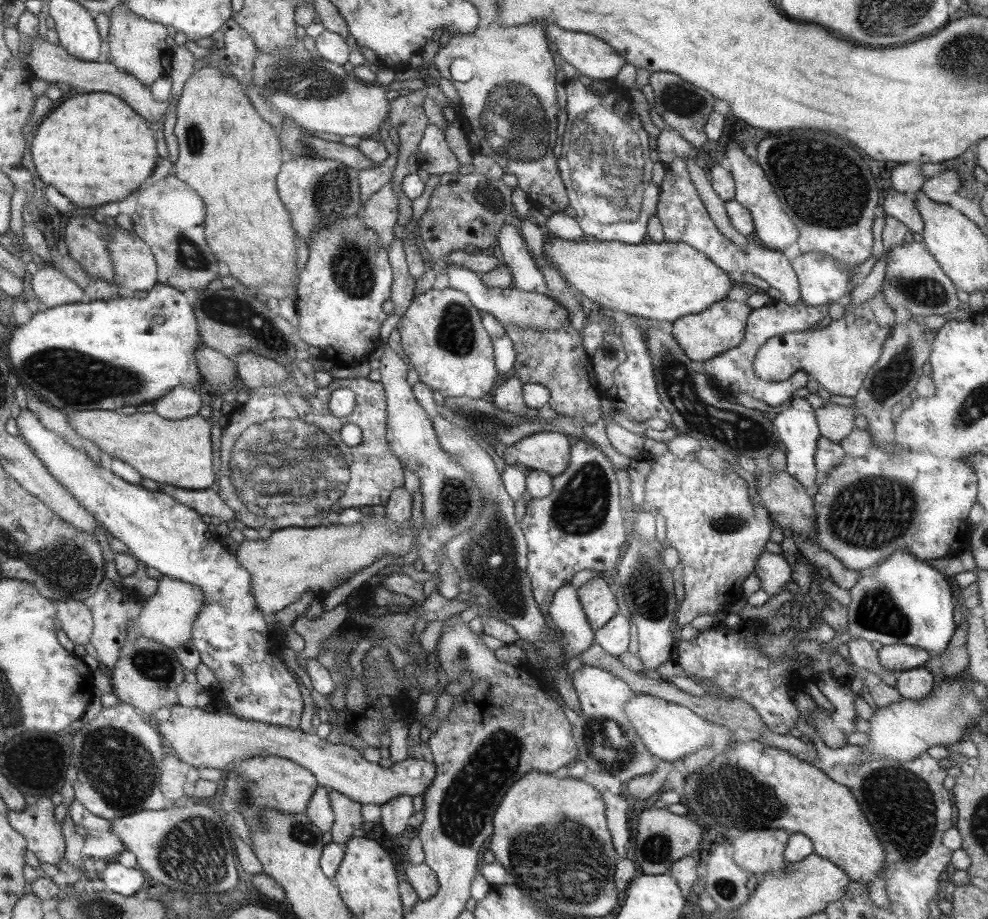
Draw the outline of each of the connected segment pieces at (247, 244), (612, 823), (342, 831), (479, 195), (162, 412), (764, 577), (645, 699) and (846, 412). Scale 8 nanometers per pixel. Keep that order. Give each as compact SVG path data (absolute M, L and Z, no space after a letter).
M202 67L199 70L194 70L191 77L185 80L181 94L178 97L177 114L175 114L176 122L173 129L173 134L178 144L178 159L175 161L172 170L175 173L174 176L179 178L179 181L182 181L187 187L195 190L205 202L205 235L207 244L209 244L219 264L222 265L223 270L233 276L233 278L236 278L240 286L256 289L261 296L260 299L276 301L281 298L293 296L296 289L291 284L291 278L295 274L295 258L293 258L293 254L295 254L295 248L293 248L294 234L293 230L291 230L289 212L286 211L285 205L282 204L278 192L275 192L275 176L278 176L279 166L282 166L282 164L281 148L279 148L279 142L277 142L277 136L275 136L273 128L265 120L261 120L257 116L257 112L253 110L251 102L243 94L243 90L241 90L237 79L233 78L231 74L225 74L225 72L217 70L217 68Z
M598 790L606 803L607 820L611 840L614 840L615 854L618 858L626 856L625 844L632 842L629 839L627 828L628 806L621 796L614 796L609 790Z
M331 790L328 792L328 798L334 814L334 821L329 830L332 841L343 845L351 838L351 832L361 826L361 804Z
M479 173L439 175L419 225L423 246L430 254L428 260L442 260L442 256L467 244L480 252L490 251L504 223L513 218L510 194L510 188L501 179L491 180Z
M189 385L172 387L172 390L153 402L153 412L165 420L181 420L195 416L201 408L201 397Z
M763 549L755 558L754 572L760 581L759 589L770 598L786 590L785 585L790 582L791 571L781 554L772 554Z
M635 693L623 704L622 709L628 723L637 732L638 739L646 745L646 749L656 760L671 763L703 747L711 747L715 756L735 741L733 732L724 726L711 723L684 706L651 695Z
M825 402L823 406L814 409L814 413L820 436L831 442L839 443L853 430L853 419L856 416L853 404L845 406Z

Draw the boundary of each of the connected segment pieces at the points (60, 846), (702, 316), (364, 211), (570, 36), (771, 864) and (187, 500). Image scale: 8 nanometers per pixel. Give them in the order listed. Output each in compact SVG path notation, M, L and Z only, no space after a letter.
M51 798L37 799L38 801L35 804L27 805L21 812L10 810L10 823L23 836L26 836L26 839L28 840L29 850L31 850L31 852L33 852L40 861L57 865L62 862L64 858L66 858L67 841L64 833L64 823L66 817L61 823L57 822L57 820L55 820L55 804L53 804L53 800L51 800Z
M725 298L717 303L710 304L705 311L685 315L674 320L671 324L672 330L670 334L676 340L676 344L683 349L687 358L704 363L742 343L748 317L750 316L749 312L751 310L749 310L749 306L747 306L744 299L736 301Z
M391 181L383 184L379 190L371 194L362 205L360 222L371 232L376 232L380 248L389 248L393 235L393 226L397 220L397 197L391 190Z
M551 23L547 25L546 36L560 58L588 79L613 79L625 64L625 59L615 49L591 33L568 31Z
M777 829L745 830L729 846L733 862L757 879L764 874L782 872L787 863L784 850L788 835L786 831Z
M161 484L159 490L199 515L208 515L214 521L234 521L238 525L235 513L221 500L216 490L175 488L166 484Z

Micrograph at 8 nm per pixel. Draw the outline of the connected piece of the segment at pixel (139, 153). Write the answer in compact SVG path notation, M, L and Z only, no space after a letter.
M80 91L77 98L67 100L45 124L39 128L33 140L33 158L37 164L37 172L43 182L59 188L67 198L71 198L76 207L101 206L109 202L121 202L131 192L139 188L139 184L152 176L157 160L155 140L145 120L123 101L121 97L108 92L85 93Z

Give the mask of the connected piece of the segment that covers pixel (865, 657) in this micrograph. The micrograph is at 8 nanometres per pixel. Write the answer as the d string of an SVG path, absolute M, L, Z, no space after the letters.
M853 637L846 642L846 645L849 659L856 670L864 669L867 672L873 672L887 686L894 688L896 678L891 671L887 671L879 666L877 652L869 645L869 642L862 638Z

